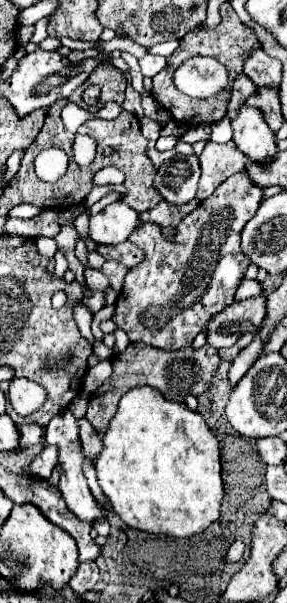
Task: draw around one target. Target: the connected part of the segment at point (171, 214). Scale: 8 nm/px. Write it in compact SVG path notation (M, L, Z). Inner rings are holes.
M192 200L186 204L170 204L170 202L160 202L154 210L150 210L148 214L142 214L142 223L156 222L160 226L178 226L180 220L190 214L196 206L200 204L200 200Z

